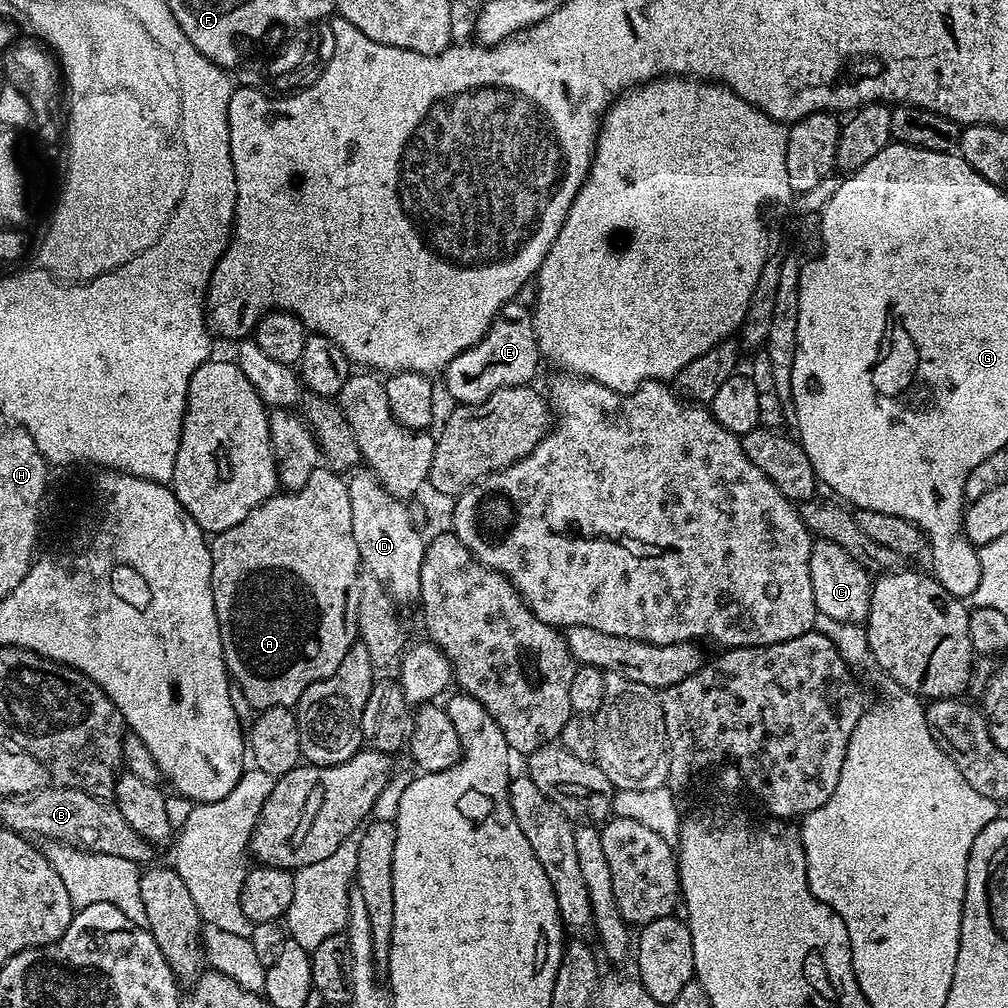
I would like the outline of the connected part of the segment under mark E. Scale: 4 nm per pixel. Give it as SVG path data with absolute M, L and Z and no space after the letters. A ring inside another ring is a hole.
M513 302L502 306L500 315L488 327L484 337L474 346L462 350L462 354L455 356L444 368L442 373L444 388L456 399L455 403L457 405L477 404L486 398L490 398L490 394L494 394L503 388L528 386L533 383L532 379L536 376L536 367L542 364L542 353L540 343L536 340L536 331L532 321L532 308L529 305L526 306L520 303Z

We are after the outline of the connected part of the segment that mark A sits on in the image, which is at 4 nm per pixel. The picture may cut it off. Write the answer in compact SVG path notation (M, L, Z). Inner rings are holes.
M327 466L318 467L314 470L314 474L310 474L310 478L306 481L306 486L302 486L302 490L274 494L269 500L264 500L257 508L250 510L250 514L246 514L246 518L242 518L242 522L238 522L238 526L230 526L230 530L222 530L221 532L215 533L211 537L210 547L212 549L212 593L214 594L214 610L218 614L218 634L222 642L222 654L224 655L224 664L228 668L229 677L242 688L242 692L246 694L247 701L256 710L266 708L292 708L299 704L302 698L302 690L306 690L306 686L310 686L322 678L330 678L330 674L334 674L334 670L338 670L338 665L342 662L342 658L346 658L346 650L350 650L350 646L357 643L358 640L356 623L358 622L358 590L360 589L362 565L360 555L358 554L358 542L354 542L354 526L350 522L350 494L348 493L347 479L341 473L333 472Z

